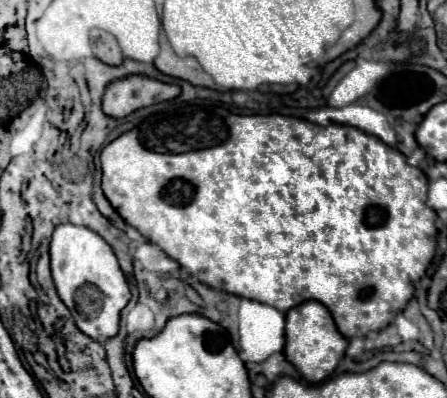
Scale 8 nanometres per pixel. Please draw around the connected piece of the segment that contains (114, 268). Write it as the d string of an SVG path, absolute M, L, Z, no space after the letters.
M58 225L50 243L50 271L58 297L70 309L76 327L94 341L118 335L120 311L130 301L126 277L110 245L94 231L78 225Z

